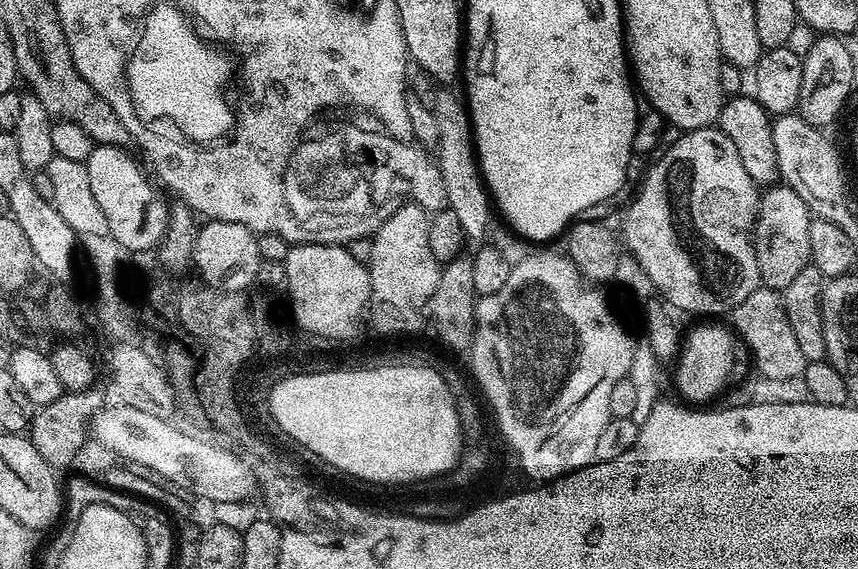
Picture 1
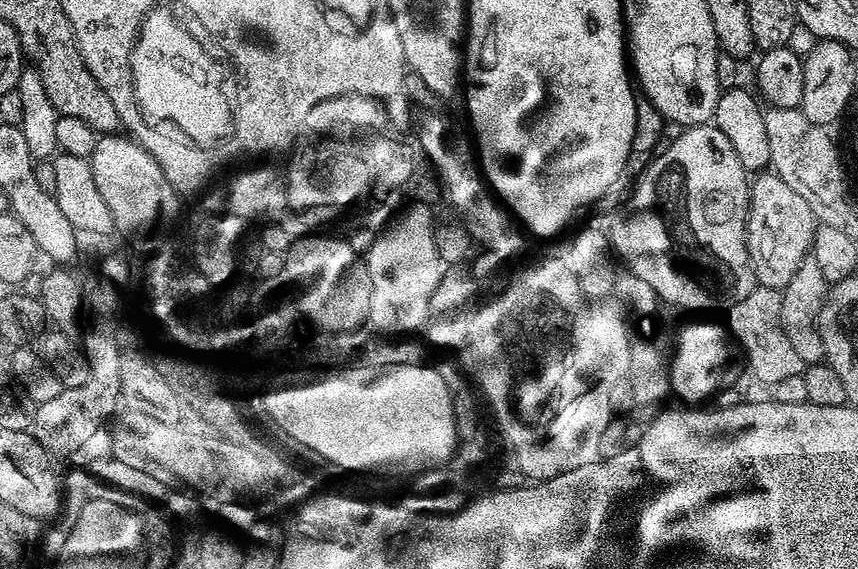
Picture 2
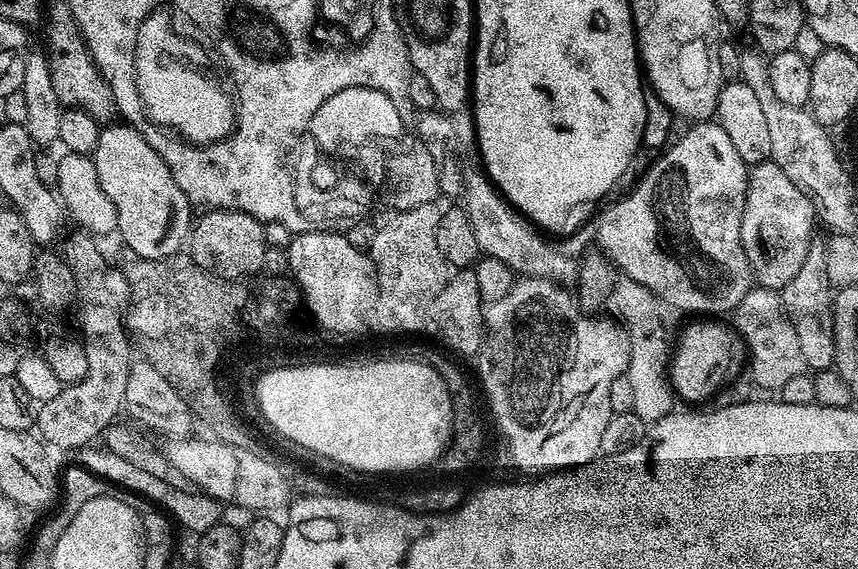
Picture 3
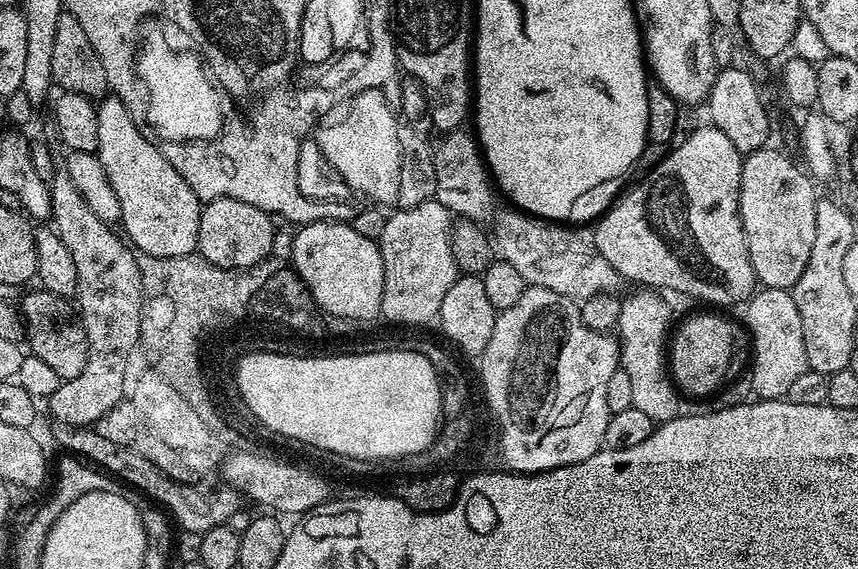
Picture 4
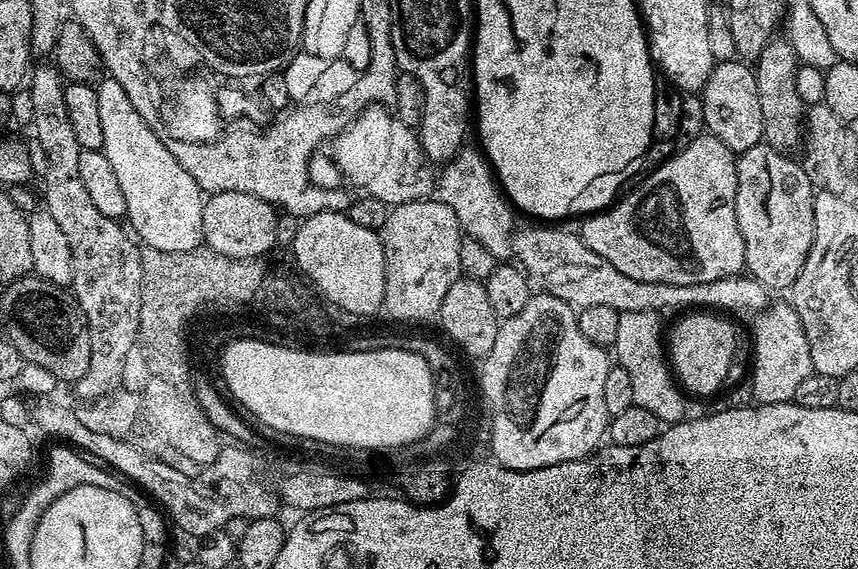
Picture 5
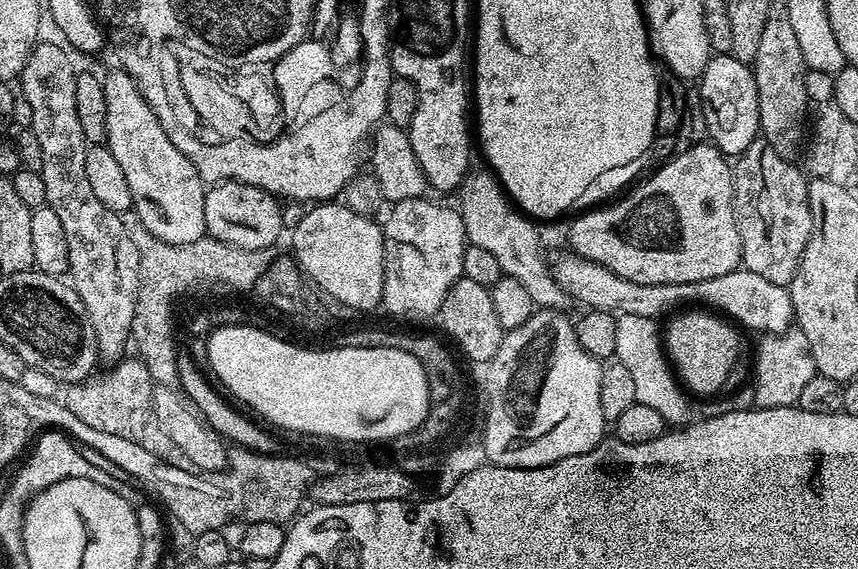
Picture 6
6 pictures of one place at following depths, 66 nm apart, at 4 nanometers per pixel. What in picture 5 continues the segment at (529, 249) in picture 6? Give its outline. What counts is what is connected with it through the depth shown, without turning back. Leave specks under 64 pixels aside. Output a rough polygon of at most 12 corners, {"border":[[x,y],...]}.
{"border":[[479,149],[441,169],[436,194],[497,260],[515,211]]}

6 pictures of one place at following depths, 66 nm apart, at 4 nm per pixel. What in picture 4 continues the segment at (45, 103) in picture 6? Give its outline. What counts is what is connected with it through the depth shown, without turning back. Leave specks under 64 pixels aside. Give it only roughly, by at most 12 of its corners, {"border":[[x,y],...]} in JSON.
{"border":[[66,174],[50,187],[74,254],[88,357],[46,404],[89,427],[126,396],[144,298],[137,253]]}

